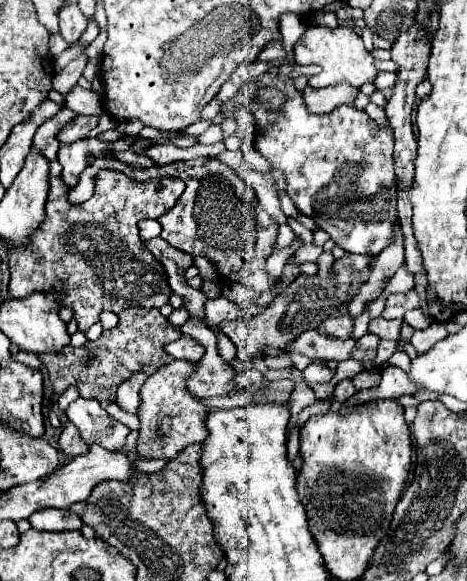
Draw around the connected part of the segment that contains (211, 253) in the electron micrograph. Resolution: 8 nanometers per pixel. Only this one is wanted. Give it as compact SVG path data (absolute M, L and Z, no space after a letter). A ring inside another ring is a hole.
M97 158L93 162L93 165L89 165L83 173L81 173L81 179L79 183L69 191L69 201L71 203L85 203L89 197L93 197L95 193L95 175L97 171L101 171L104 167L113 169L115 171L121 171L125 173L131 181L149 181L149 179L163 179L163 177L175 177L175 179L181 179L185 183L185 191L181 193L181 197L177 199L175 207L169 209L167 213L163 213L157 221L161 225L161 237L171 245L171 247L177 247L179 251L183 253L189 253L189 255L201 255L205 259L209 259L215 267L217 267L217 273L223 277L223 279L229 279L229 281L241 281L249 287L253 287L257 293L265 293L265 291L273 291L275 285L279 283L279 279L275 279L273 275L267 273L265 269L265 261L267 257L275 251L275 241L277 241L277 221L273 221L261 207L259 207L259 201L257 197L253 195L253 191L243 183L243 179L237 177L237 173L233 169L229 169L227 165L215 161L215 159L193 159L193 161L175 161L175 163L169 163L169 165L155 165L151 169L133 169L126 163L121 162L118 159L113 158Z

